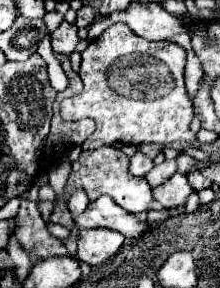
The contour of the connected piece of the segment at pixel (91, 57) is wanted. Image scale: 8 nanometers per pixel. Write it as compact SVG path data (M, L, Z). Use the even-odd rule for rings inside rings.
M112 24L82 52L80 78L84 90L60 102L60 116L66 122L82 118L92 118L96 122L96 132L82 144L82 150L116 142L134 146L148 142L172 144L176 140L192 142L196 136L188 126L194 112L184 86L184 68L186 50L180 44L148 42L126 28L126 24Z

